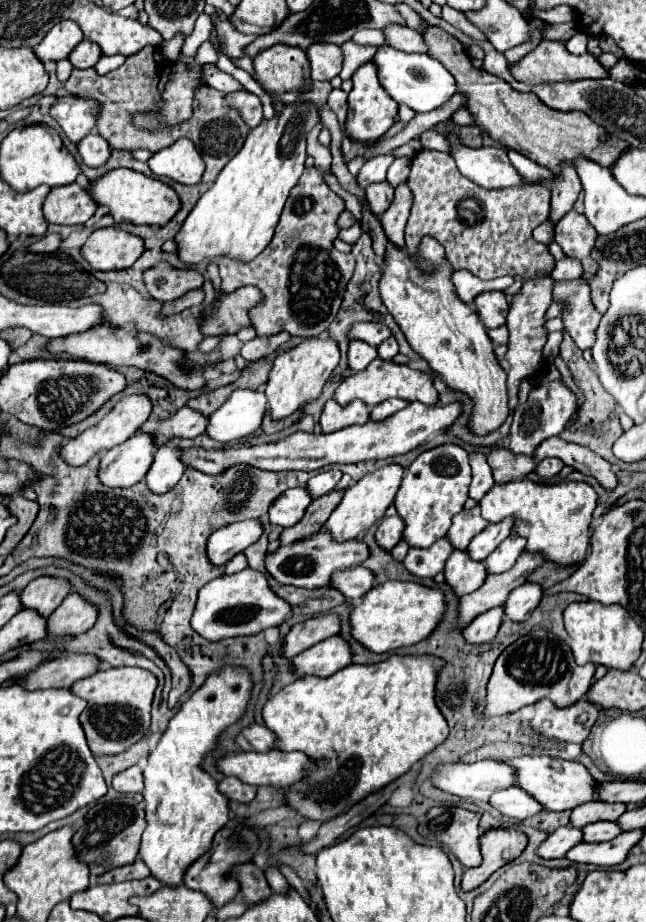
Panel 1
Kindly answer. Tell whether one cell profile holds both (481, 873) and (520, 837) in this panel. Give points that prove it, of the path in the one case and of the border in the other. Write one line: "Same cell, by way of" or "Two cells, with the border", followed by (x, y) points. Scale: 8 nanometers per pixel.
Same cell, by way of (495, 851)

